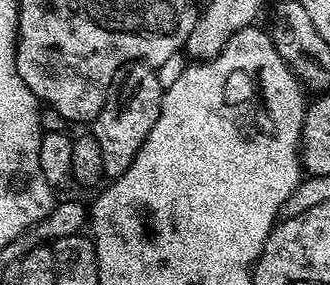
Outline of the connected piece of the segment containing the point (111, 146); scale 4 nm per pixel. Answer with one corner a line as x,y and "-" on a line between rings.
142,61
126,63
116,69
105,101
93,120
93,134
97,145
101,145
101,165
108,180
115,180
133,165
145,137
149,137
157,121
165,87
162,82
159,84
159,75
155,71
158,70
152,64

